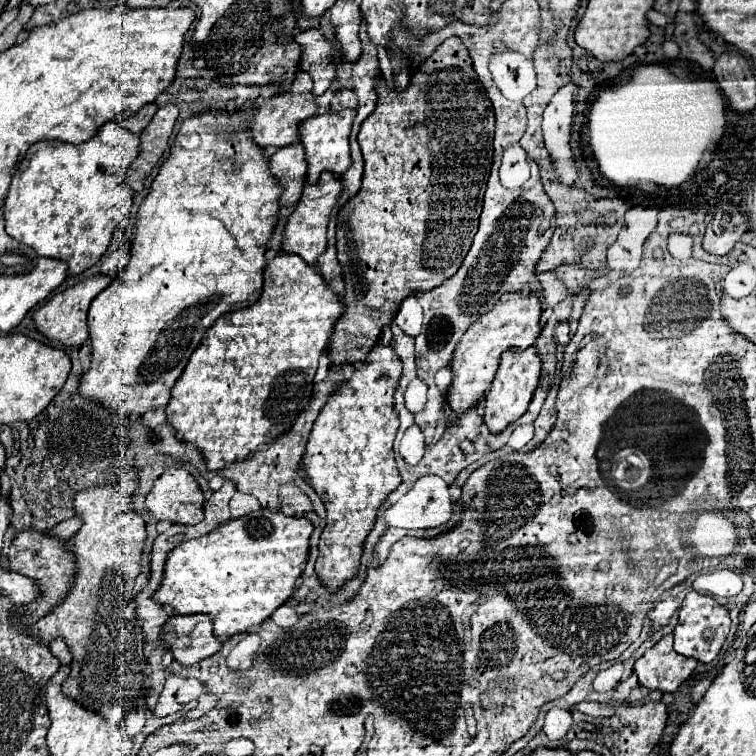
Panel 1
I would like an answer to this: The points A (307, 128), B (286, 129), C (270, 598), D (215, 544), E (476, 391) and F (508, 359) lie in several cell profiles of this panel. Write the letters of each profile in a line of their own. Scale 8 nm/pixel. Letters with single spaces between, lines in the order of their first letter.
A
B
C D
E
F

